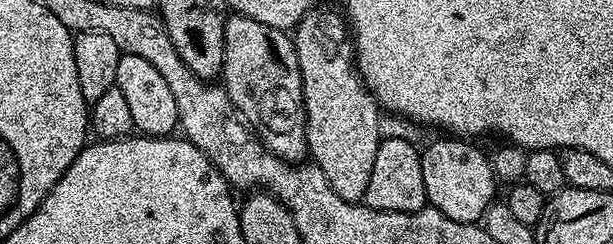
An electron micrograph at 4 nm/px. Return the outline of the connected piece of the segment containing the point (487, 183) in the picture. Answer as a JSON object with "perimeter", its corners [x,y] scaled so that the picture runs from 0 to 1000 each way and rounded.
{"perimeter":[[[715,561],[721,570],[715,570],[710,586],[701,586],[692,615],[687,623],[688,639],[688,689],[692,693],[692,775],[695,779],[695,824],[700,844],[708,848],[718,873],[724,873],[724,889],[737,889],[737,906],[744,906],[746,914],[780,914],[781,902],[788,893],[793,877],[793,861],[799,852],[799,836],[808,828],[809,803],[806,799],[812,783],[812,762],[816,762],[814,738],[809,730],[806,709],[806,672],[803,664],[801,639],[798,631],[791,635],[790,623],[785,619],[783,607],[778,602],[778,582],[762,578],[754,561]]]}

